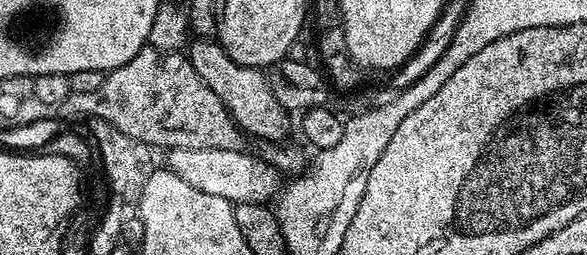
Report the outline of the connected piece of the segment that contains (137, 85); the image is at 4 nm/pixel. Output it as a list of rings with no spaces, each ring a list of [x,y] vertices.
[[[144,46],[127,64],[120,68],[112,68],[104,75],[101,86],[97,90],[89,90],[89,94],[72,92],[61,106],[61,112],[67,116],[84,116],[105,118],[105,122],[113,122],[121,134],[129,134],[129,138],[137,138],[141,142],[156,149],[172,148],[212,148],[213,150],[240,150],[244,147],[245,133],[234,117],[205,82],[193,70],[190,59],[182,51],[159,51],[157,48]]]

